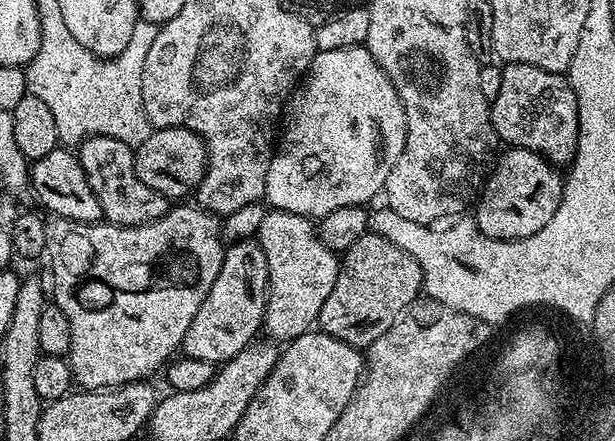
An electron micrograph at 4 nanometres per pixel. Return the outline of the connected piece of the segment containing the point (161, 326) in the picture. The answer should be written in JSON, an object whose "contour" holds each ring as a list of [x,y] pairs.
{"contour":[[[176,203],[169,208],[166,215],[162,215],[162,219],[154,219],[145,225],[135,225],[134,227],[122,227],[121,225],[109,225],[107,223],[82,223],[81,221],[67,221],[64,217],[53,216],[46,220],[46,257],[47,260],[52,260],[52,285],[50,281],[50,297],[54,304],[65,313],[66,319],[70,319],[70,347],[66,354],[68,362],[72,364],[72,375],[75,384],[81,390],[87,391],[89,389],[119,389],[120,386],[126,383],[134,383],[135,381],[143,381],[151,378],[151,373],[156,373],[165,368],[168,362],[173,360],[174,354],[183,346],[184,336],[187,329],[190,327],[190,322],[194,320],[194,315],[198,315],[198,307],[202,307],[202,299],[206,299],[206,295],[210,295],[210,287],[214,287],[214,279],[218,279],[218,271],[224,262],[224,251],[226,248],[225,242],[222,240],[222,221],[217,214],[210,213],[206,209],[200,208],[195,203]]]}

